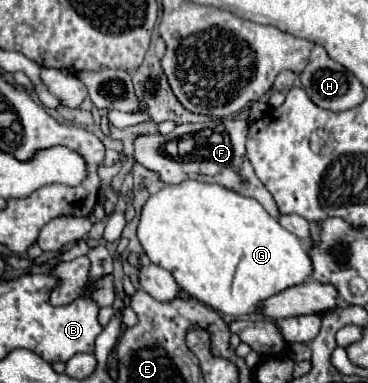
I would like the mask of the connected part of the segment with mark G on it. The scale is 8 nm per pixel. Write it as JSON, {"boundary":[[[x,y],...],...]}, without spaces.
{"boundary":[[[198,181],[166,185],[146,201],[138,225],[138,239],[148,259],[170,271],[190,297],[196,297],[200,303],[230,317],[258,313],[264,299],[300,285],[312,275],[310,255],[294,233],[286,231],[276,219],[272,219],[256,199],[242,197],[220,185]]]}

